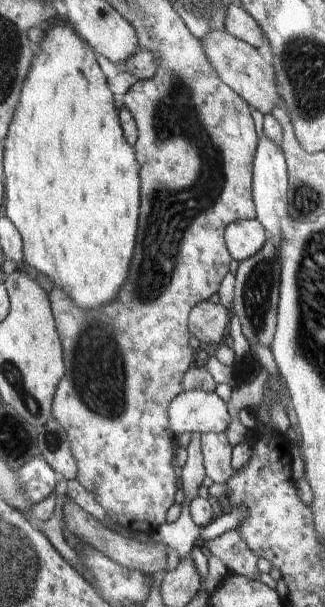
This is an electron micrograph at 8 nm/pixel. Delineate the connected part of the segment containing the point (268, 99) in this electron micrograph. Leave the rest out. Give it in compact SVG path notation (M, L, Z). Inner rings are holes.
M212 30L208 36L200 38L204 54L212 68L216 70L218 78L236 91L243 99L262 114L267 115L276 106L283 106L282 98L278 94L276 78L274 78L274 66L260 56L257 48L247 42L228 34L226 30Z

